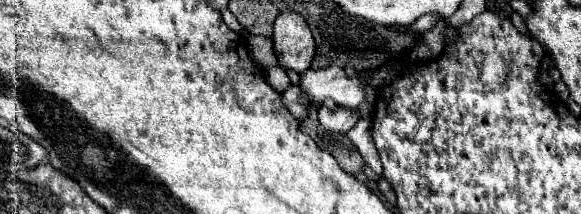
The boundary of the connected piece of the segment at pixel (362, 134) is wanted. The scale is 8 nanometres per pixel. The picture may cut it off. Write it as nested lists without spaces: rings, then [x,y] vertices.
[[[361,120],[361,122],[353,128],[353,132],[349,132],[349,138],[353,140],[353,144],[357,146],[357,150],[359,150],[361,156],[365,158],[367,166],[369,166],[373,172],[381,174],[381,172],[383,172],[383,164],[381,164],[381,160],[379,160],[377,148],[375,148],[375,142],[373,142],[373,136],[371,136],[371,124],[365,122],[365,120]]]

